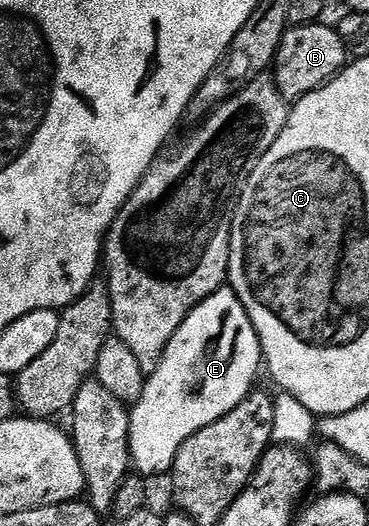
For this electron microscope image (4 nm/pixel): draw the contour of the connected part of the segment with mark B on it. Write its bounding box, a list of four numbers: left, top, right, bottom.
[272,21,348,105]

